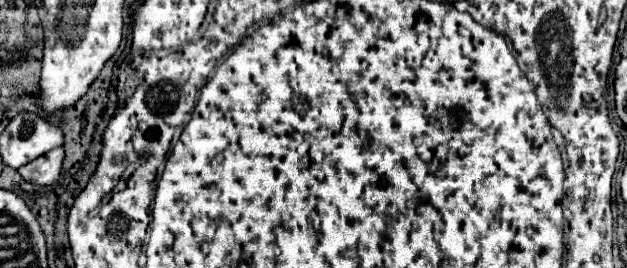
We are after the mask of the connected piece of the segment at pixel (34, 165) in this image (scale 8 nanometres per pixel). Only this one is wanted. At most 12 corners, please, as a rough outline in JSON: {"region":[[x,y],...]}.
{"region":[[63,148],[39,156],[17,172],[25,182],[53,186],[61,176]]}

